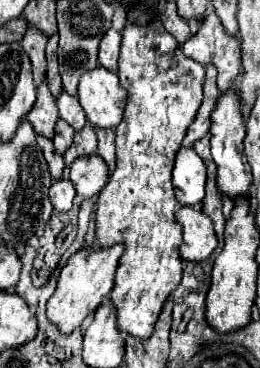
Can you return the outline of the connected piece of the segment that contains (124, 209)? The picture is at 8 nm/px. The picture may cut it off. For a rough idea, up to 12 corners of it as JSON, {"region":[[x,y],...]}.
{"region":[[126,23],[100,247],[126,243],[118,329],[152,335],[182,279],[172,165],[206,69]]}

